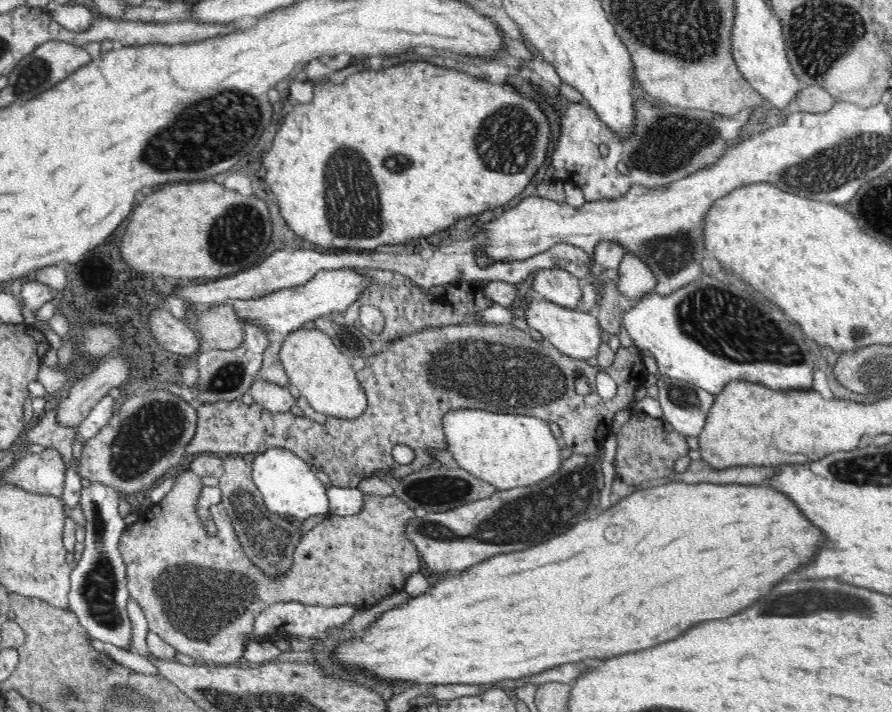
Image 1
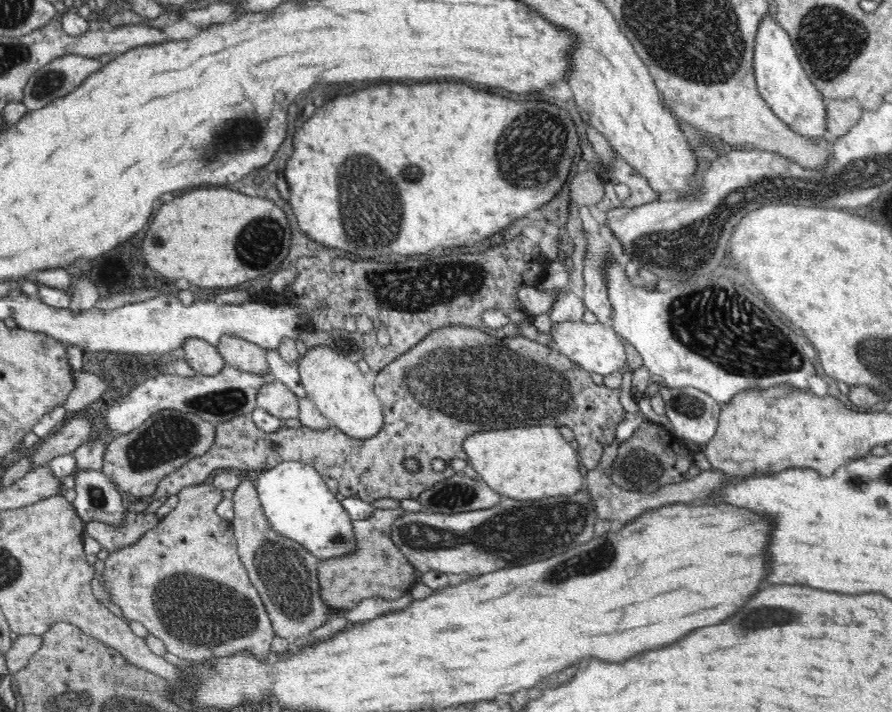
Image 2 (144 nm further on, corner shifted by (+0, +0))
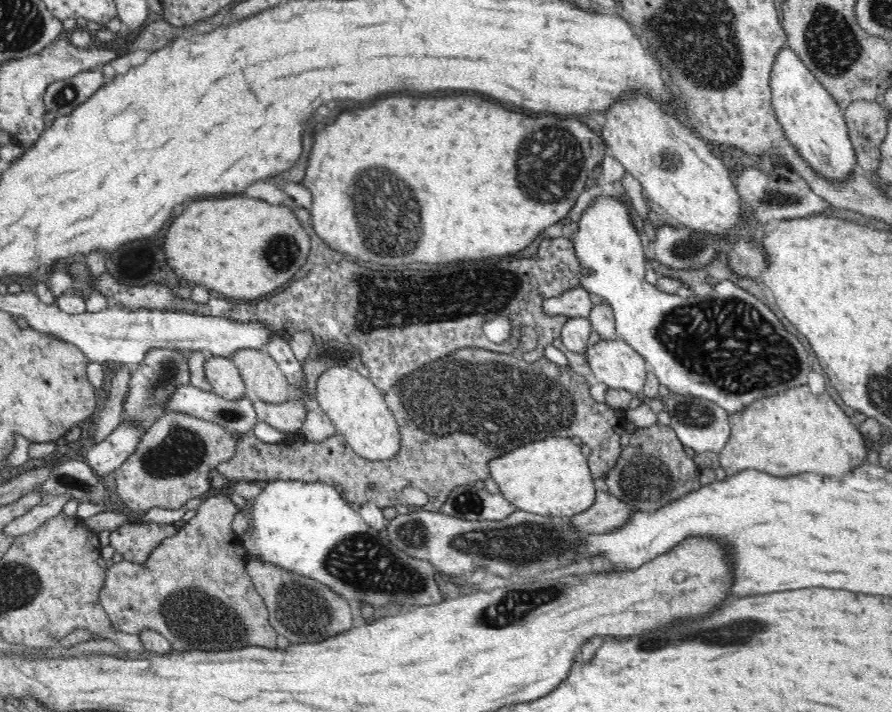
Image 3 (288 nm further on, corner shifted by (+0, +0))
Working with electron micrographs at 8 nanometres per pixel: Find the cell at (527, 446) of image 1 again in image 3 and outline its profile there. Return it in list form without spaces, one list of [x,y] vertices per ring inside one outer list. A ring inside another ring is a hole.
[[[548,438],[544,442],[532,440],[508,448],[506,454],[488,462],[488,476],[500,486],[502,496],[508,498],[516,510],[524,510],[536,516],[574,518],[590,506],[594,506],[598,490],[594,486],[594,472],[588,464],[588,456],[572,440]]]

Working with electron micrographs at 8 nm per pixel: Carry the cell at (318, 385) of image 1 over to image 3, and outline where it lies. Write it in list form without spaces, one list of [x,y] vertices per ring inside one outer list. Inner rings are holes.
[[[334,364],[318,380],[318,406],[334,422],[340,436],[346,438],[350,448],[372,462],[386,462],[400,452],[400,430],[386,398],[370,378],[362,378],[356,370]]]

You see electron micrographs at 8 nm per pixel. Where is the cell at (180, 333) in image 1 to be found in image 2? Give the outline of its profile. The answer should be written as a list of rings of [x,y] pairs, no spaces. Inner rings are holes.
[[[190,340],[182,350],[186,352],[186,360],[196,370],[196,374],[218,376],[230,368],[228,362],[220,356],[220,352],[212,348],[208,342]]]

